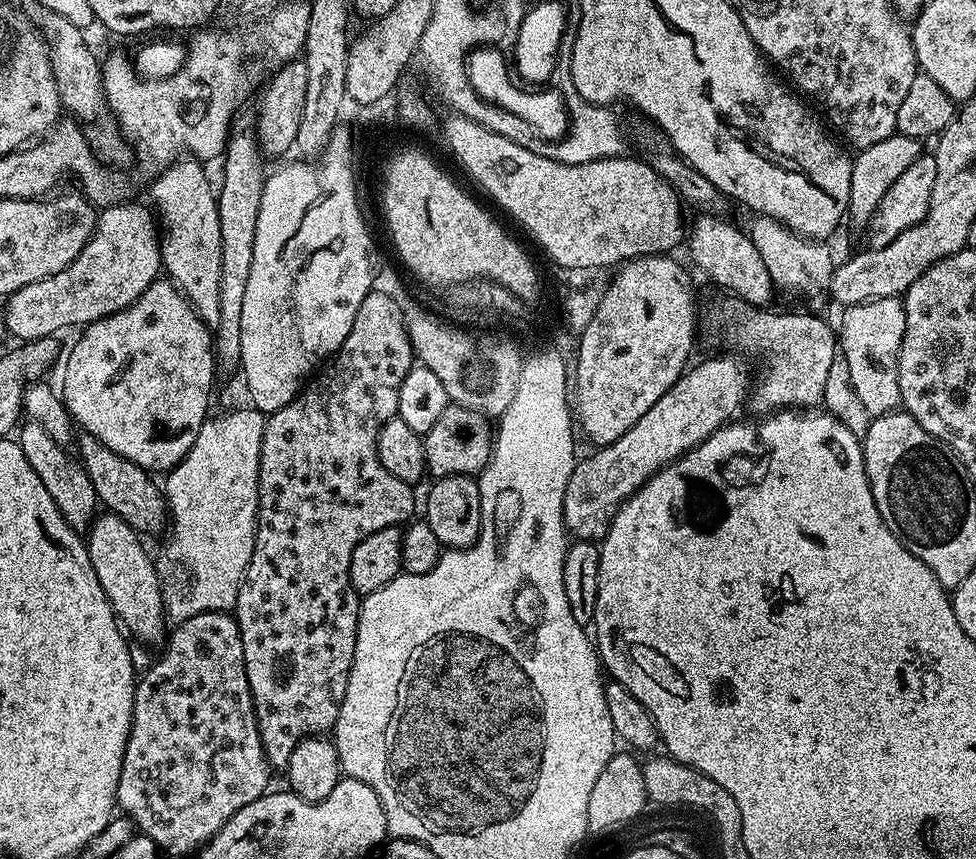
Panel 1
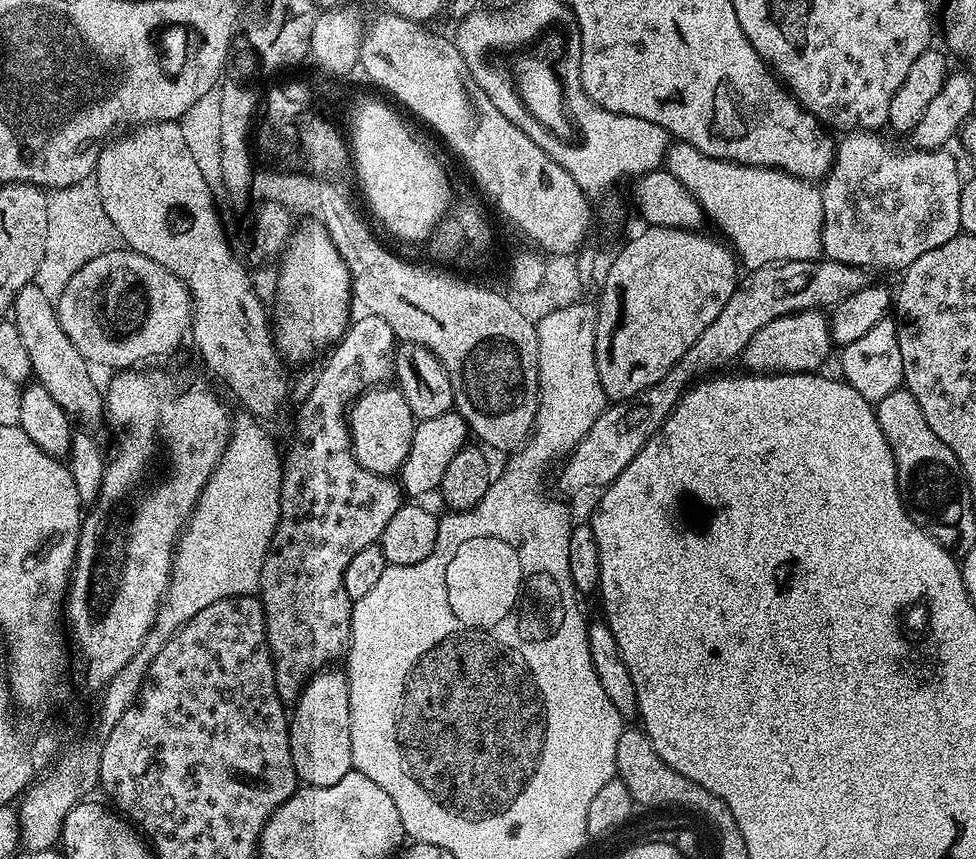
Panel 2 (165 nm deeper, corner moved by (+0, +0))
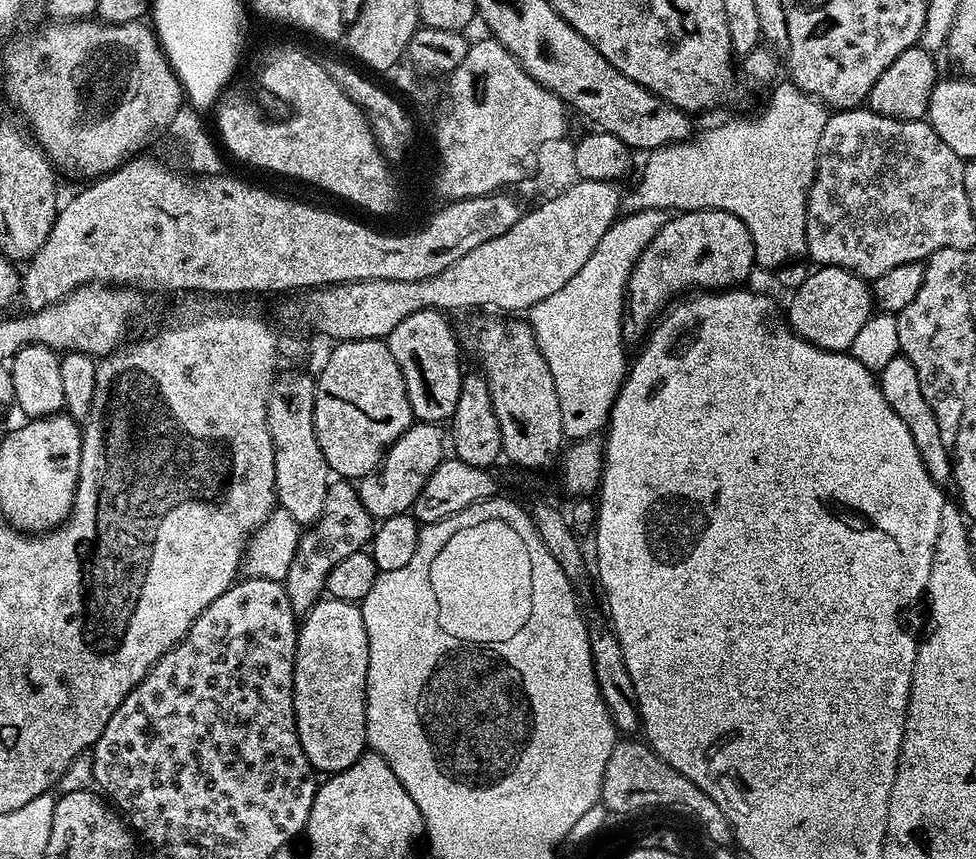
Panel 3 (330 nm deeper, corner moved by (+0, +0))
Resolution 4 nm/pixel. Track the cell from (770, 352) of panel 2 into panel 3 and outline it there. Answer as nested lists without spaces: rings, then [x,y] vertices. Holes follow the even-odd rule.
[[[820,266],[809,271],[802,286],[791,293],[786,319],[797,336],[831,352],[848,352],[858,330],[874,315],[874,301],[869,281],[838,266]]]

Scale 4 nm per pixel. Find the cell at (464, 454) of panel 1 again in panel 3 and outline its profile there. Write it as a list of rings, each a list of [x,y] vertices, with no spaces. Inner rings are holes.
[[[412,423],[388,448],[383,462],[370,474],[360,477],[358,491],[362,506],[366,506],[368,513],[377,521],[411,509],[422,486],[426,486],[426,478],[430,478],[430,474],[434,474],[434,470],[446,458],[446,432],[442,429],[440,424]]]

